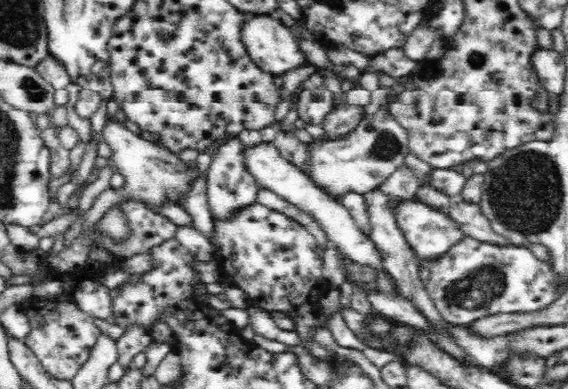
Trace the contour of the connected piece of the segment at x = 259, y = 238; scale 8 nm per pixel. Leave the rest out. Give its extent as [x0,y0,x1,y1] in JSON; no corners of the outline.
[212,201,336,361]

